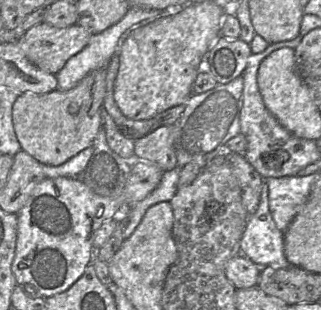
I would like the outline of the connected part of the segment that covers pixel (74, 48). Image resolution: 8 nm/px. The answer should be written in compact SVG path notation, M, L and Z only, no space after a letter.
M41 22L18 39L26 58L39 69L56 74L67 60L89 42L91 33L77 23L56 28Z

